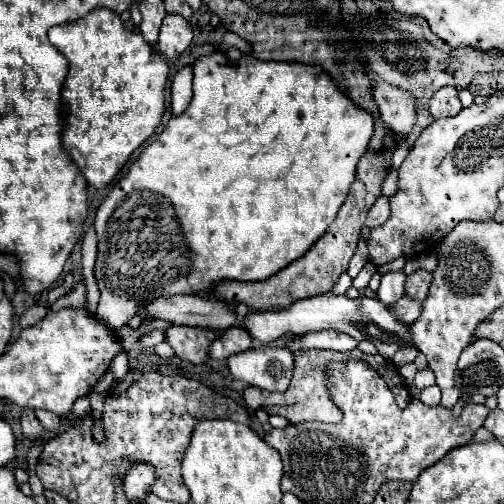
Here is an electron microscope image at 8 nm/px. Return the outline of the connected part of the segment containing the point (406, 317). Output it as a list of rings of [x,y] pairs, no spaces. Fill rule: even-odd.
[[[401,298],[395,306],[391,306],[391,312],[401,320],[401,322],[407,322],[407,324],[413,324],[419,314],[421,314],[421,302],[413,302],[409,298]]]

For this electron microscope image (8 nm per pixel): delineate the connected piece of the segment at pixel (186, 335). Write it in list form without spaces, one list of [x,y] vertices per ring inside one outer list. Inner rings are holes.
[[[169,326],[165,330],[165,342],[175,350],[175,356],[193,364],[203,364],[209,356],[209,344],[219,336],[219,332],[207,332],[205,328],[183,328]]]

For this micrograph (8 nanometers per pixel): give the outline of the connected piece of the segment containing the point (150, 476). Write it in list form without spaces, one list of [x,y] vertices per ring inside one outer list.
[[[135,462],[129,464],[125,472],[125,494],[131,502],[139,502],[141,494],[151,490],[151,484],[155,482],[155,466],[147,462]]]

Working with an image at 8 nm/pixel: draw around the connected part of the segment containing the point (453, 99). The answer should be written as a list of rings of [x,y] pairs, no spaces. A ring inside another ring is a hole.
[[[443,86],[439,88],[431,102],[429,102],[429,112],[433,118],[443,118],[443,116],[455,116],[461,112],[461,100],[459,100],[459,90],[453,86]]]

